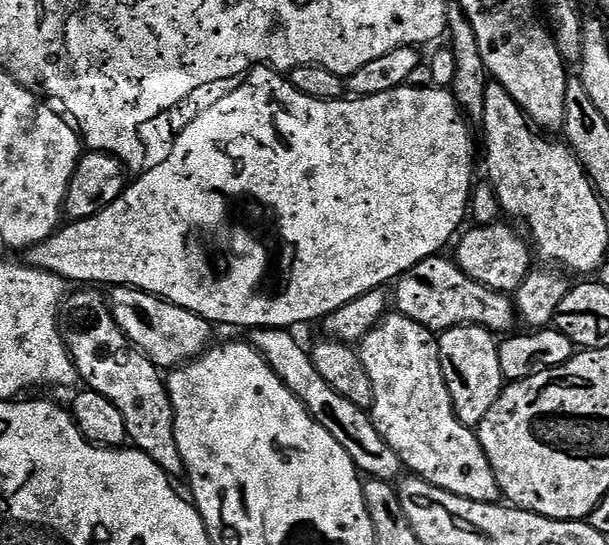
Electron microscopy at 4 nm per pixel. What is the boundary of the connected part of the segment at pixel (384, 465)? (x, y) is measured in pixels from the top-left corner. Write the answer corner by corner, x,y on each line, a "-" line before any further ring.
256,328
251,334
252,347
264,357
266,364
270,364
270,368
284,381
286,388
299,396
300,403
308,409
310,416
318,420
318,424
322,424
322,428
326,428
326,432
330,432
330,436
334,436
334,440
338,440
342,448
346,448
357,470
373,478
381,478
383,482
392,482
401,477
400,457
396,455
394,448
390,448
390,444
386,444
386,440
382,440
378,428
374,428
369,411
350,404
346,396
338,396
338,392
334,392
334,388
330,388
330,384
322,380
318,368
314,368
311,353
306,346
304,350
303,344
292,335
295,333
291,329

